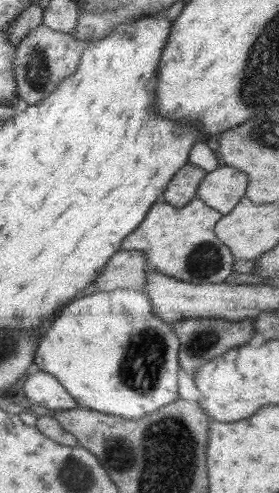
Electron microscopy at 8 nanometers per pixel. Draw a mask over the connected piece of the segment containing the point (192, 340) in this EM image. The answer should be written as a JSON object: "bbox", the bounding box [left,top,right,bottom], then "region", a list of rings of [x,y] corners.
{"bbox":[172,317,255,378],"region":[[[197,317],[177,321],[172,329],[180,340],[178,364],[187,375],[194,378],[202,363],[209,362],[235,347],[248,344],[255,334],[253,318],[229,321],[223,318]]]}

